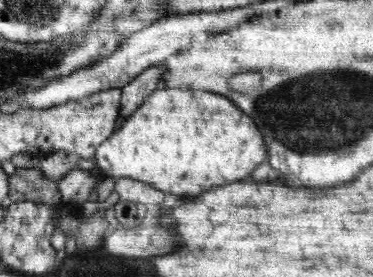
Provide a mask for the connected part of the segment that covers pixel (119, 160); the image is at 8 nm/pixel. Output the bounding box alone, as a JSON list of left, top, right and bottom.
[94,90,266,197]

